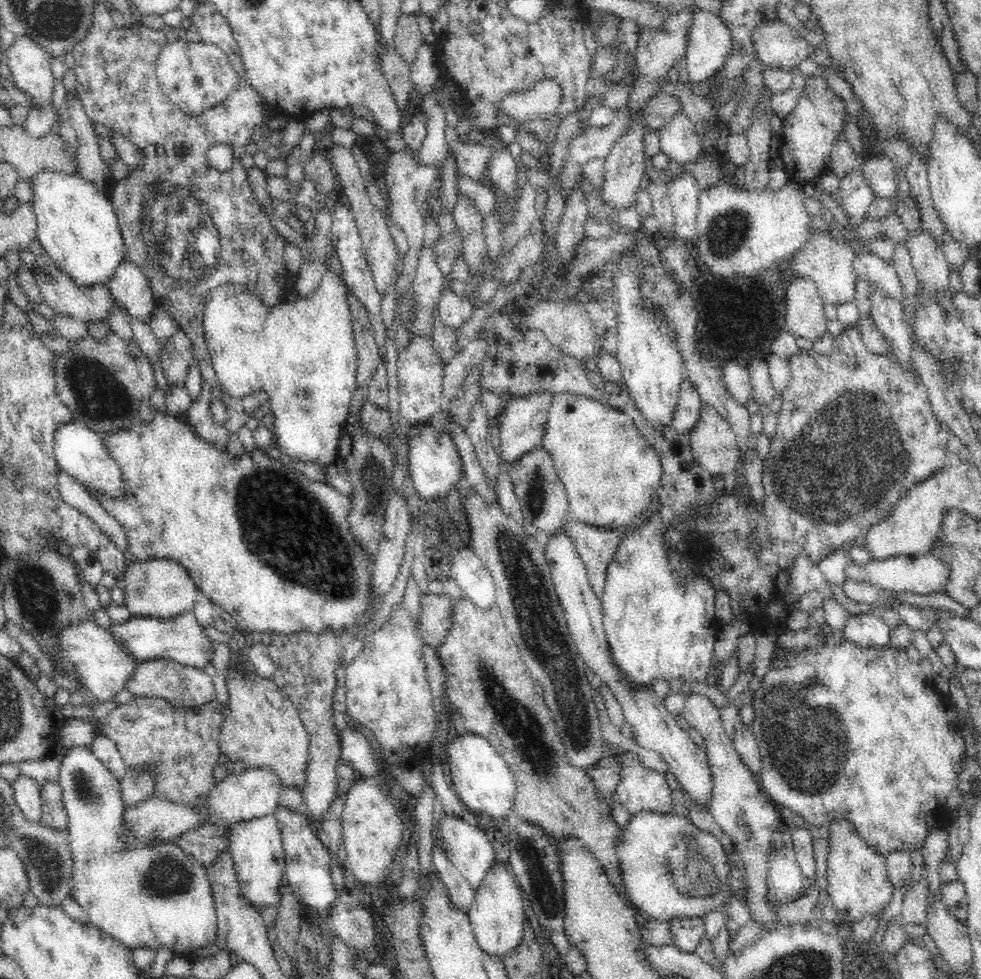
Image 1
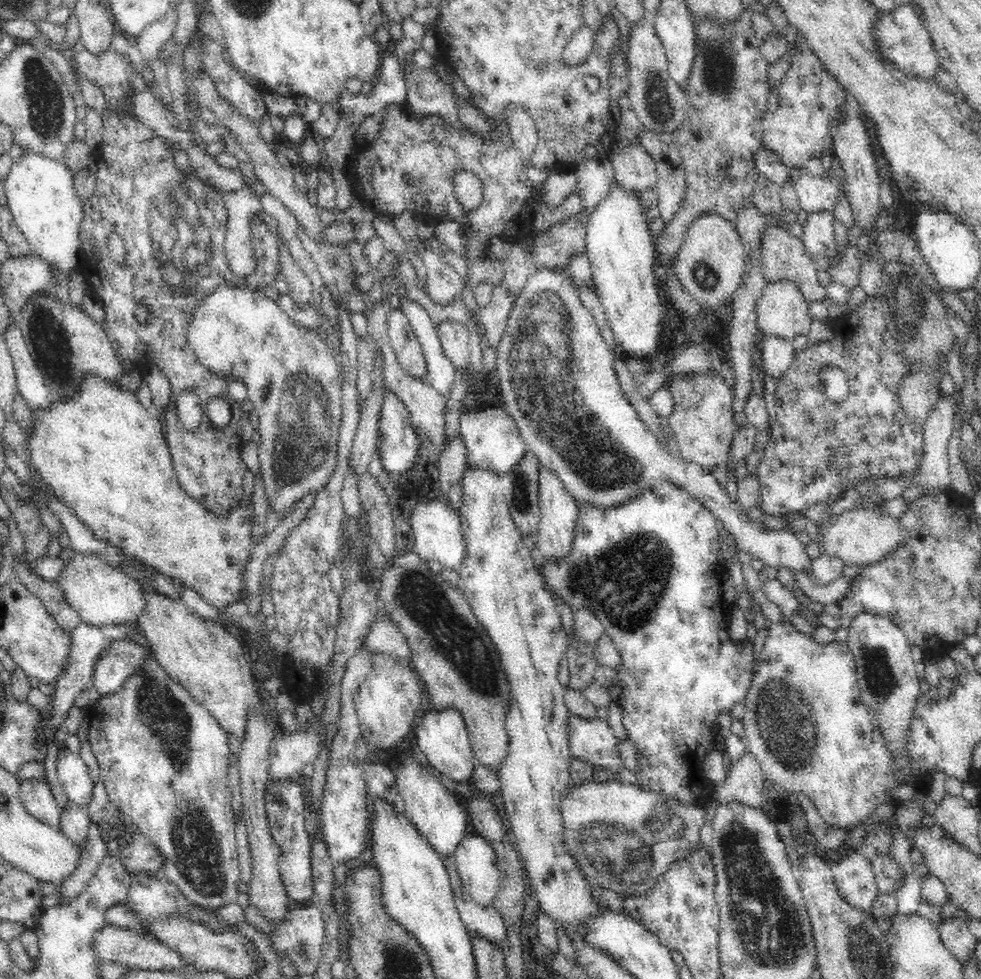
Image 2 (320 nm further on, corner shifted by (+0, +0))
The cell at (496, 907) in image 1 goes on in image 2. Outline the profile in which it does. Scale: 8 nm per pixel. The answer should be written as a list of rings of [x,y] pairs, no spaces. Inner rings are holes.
[[[472,832],[462,840],[453,859],[467,895],[486,908],[496,898],[501,886],[494,847],[481,835]]]

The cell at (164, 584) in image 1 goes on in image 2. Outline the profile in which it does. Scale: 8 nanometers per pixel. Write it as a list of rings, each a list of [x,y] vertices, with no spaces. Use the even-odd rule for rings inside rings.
[[[76,553],[66,565],[60,580],[56,580],[60,589],[64,589],[66,599],[82,621],[94,625],[135,624],[146,608],[144,585],[122,571],[122,569],[108,566],[103,557],[90,556],[89,554]]]

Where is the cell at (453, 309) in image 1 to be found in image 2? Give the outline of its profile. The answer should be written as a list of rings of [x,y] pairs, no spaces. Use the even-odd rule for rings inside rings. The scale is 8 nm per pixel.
[[[442,320],[437,326],[437,334],[444,354],[454,363],[454,367],[466,367],[470,356],[470,330],[467,326],[456,320]]]

